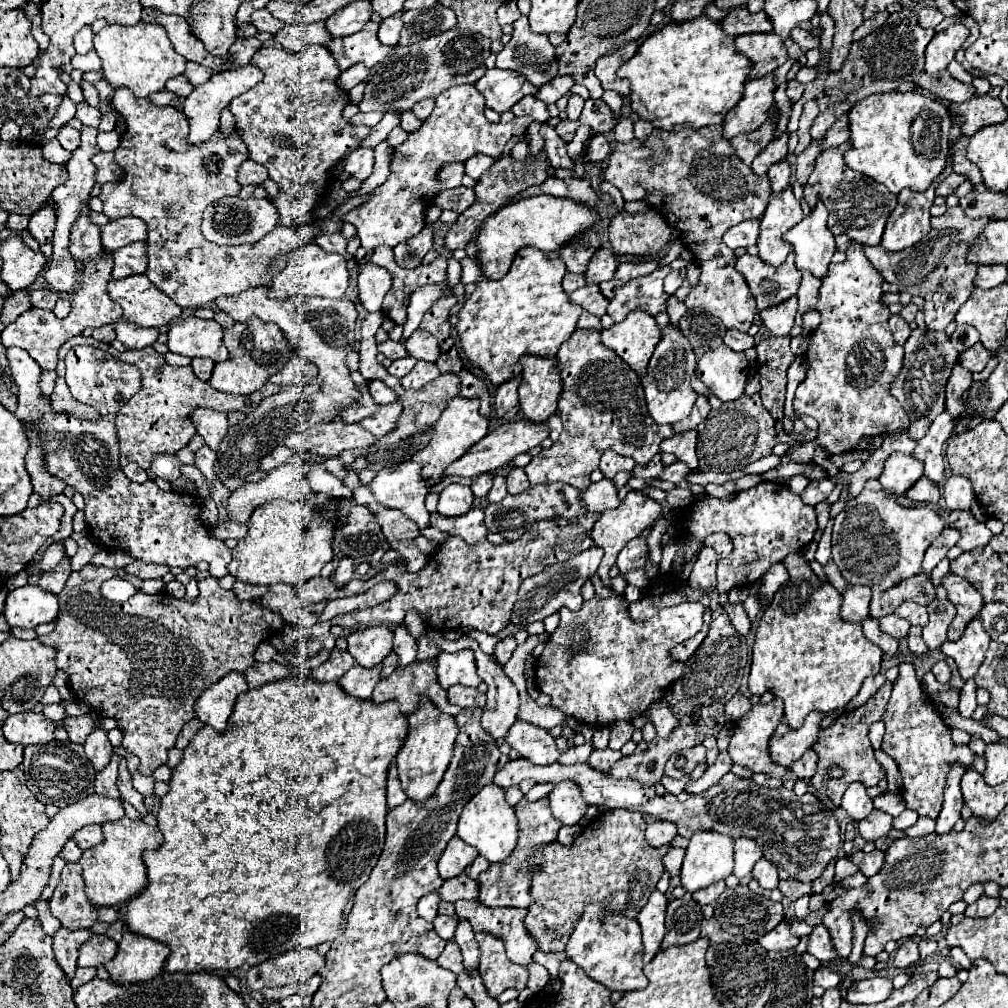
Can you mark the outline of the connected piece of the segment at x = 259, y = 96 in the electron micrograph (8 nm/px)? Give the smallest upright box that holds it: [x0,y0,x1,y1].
[230,47,370,225]

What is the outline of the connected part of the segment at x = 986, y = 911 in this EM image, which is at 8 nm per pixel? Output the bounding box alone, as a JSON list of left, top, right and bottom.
[964,895,1000,919]

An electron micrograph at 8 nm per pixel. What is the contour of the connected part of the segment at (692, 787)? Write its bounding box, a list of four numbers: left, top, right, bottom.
[686,751,732,793]

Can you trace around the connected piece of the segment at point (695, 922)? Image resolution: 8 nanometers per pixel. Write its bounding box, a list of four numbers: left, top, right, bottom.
[660,893,702,949]

